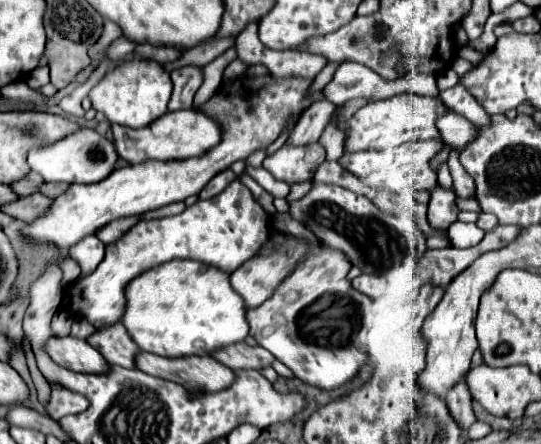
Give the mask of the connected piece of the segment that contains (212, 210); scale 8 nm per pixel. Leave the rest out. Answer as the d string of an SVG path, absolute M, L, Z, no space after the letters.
M234 179L220 195L210 201L196 201L184 213L164 219L140 221L116 243L106 245L106 257L98 269L72 285L62 309L70 315L80 313L96 329L122 323L126 313L126 287L128 283L166 261L172 259L196 259L224 271L234 273L242 261L254 257L270 237L270 215L254 199L252 191Z

